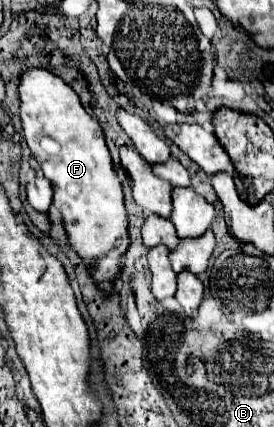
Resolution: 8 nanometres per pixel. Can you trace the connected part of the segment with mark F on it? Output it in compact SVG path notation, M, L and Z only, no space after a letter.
M44 67L22 71L18 97L22 137L44 171L44 175L36 175L26 183L28 203L36 211L48 213L54 189L54 205L62 213L70 245L84 259L100 289L110 293L120 275L120 255L128 249L130 237L126 231L128 217L122 199L122 185L112 169L104 131L98 121L86 113L76 91Z

